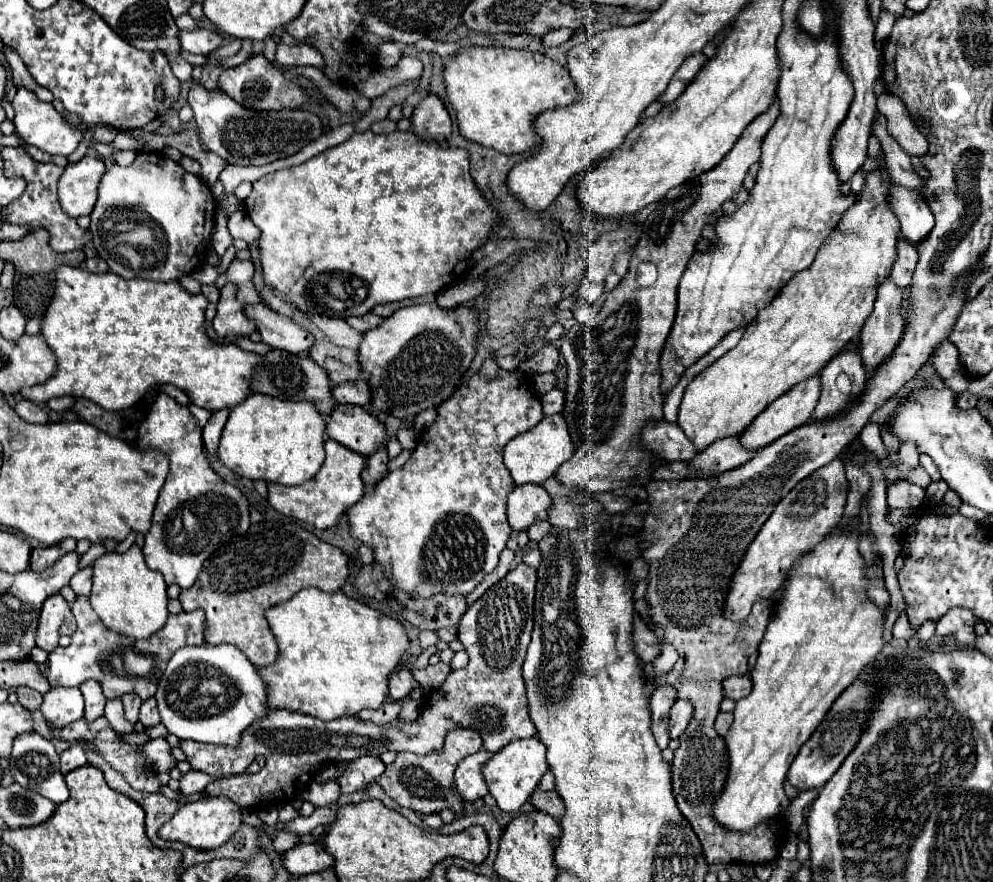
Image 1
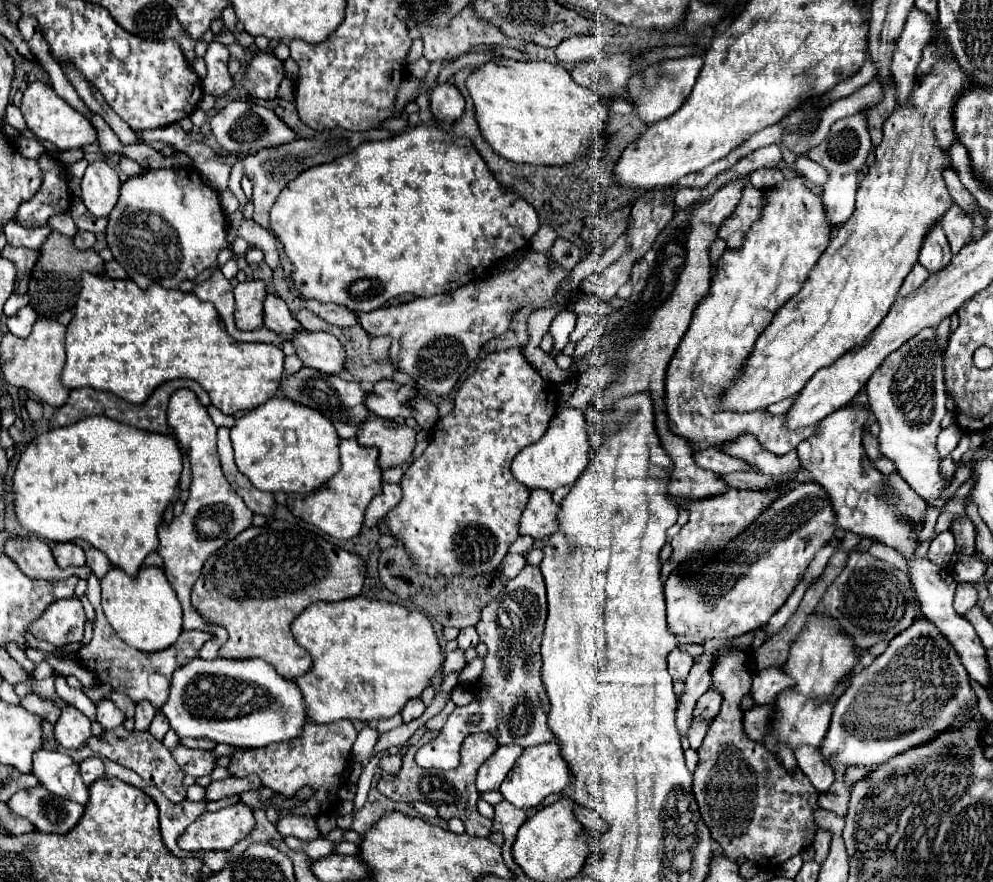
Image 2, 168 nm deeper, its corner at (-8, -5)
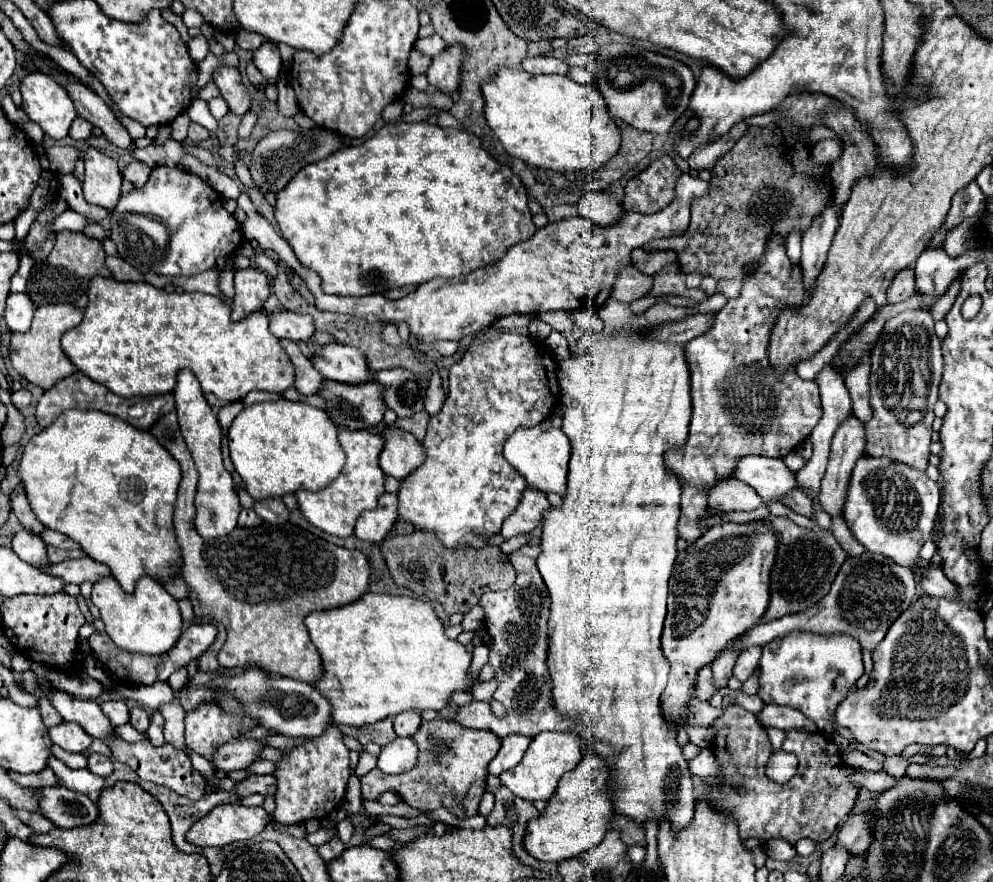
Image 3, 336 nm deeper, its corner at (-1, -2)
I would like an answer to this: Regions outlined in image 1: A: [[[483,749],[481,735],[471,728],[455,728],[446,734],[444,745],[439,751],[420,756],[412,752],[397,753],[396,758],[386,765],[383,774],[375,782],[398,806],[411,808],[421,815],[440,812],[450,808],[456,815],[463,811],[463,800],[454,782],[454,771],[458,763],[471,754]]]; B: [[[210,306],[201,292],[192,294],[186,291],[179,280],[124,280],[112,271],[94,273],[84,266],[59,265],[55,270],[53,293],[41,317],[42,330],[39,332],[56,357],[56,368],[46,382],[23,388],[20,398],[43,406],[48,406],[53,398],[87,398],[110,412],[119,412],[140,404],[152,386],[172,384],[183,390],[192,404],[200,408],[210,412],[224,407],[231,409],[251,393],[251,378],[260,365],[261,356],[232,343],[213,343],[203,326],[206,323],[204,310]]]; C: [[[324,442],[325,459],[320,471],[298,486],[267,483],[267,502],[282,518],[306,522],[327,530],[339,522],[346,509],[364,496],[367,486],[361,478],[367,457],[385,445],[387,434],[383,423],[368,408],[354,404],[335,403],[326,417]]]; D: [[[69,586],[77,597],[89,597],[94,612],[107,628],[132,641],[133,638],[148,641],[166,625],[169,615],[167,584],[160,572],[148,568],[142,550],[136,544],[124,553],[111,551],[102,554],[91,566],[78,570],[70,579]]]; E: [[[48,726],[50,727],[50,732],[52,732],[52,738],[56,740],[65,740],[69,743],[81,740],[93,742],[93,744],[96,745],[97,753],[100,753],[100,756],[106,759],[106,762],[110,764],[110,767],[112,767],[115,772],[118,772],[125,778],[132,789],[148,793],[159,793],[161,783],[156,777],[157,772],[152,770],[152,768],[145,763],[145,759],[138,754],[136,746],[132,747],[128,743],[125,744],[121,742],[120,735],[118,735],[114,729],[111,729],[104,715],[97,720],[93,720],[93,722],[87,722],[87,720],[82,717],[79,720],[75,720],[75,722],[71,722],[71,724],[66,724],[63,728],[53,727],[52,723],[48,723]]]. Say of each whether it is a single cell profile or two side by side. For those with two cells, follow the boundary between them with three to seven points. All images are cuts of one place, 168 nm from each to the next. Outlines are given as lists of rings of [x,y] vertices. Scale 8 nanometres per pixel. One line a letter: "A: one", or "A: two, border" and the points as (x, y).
A: one
B: one
C: two, border (326, 438), (335, 439), (366, 457)
D: two, border (91, 566), (92, 574), (89, 596)
E: one

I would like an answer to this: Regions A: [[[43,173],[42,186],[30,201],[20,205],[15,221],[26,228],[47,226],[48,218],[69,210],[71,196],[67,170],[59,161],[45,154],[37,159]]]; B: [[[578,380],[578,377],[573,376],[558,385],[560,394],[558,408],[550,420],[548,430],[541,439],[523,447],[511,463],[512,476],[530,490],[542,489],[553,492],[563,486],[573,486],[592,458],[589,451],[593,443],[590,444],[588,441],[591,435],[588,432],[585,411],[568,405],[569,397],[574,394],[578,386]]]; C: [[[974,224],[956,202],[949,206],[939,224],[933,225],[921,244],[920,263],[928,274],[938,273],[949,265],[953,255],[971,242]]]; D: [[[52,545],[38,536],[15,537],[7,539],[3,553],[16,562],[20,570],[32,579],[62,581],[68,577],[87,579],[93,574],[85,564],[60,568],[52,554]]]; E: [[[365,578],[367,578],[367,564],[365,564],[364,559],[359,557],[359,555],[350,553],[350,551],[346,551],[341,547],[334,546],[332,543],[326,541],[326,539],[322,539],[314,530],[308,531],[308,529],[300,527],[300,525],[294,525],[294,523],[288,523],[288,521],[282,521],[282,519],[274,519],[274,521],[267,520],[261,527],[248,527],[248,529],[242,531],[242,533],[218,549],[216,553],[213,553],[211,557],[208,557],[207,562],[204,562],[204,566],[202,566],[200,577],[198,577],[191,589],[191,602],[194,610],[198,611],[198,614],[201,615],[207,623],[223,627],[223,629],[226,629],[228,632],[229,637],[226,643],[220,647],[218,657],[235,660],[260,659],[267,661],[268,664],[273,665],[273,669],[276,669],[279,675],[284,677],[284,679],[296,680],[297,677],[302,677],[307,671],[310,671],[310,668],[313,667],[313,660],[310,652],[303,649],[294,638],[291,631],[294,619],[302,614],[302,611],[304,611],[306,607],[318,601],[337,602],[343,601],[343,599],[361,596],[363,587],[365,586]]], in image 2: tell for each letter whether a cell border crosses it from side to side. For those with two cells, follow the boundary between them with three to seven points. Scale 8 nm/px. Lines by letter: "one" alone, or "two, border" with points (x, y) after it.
A: one
B: one
C: two, border (939, 223), (946, 237), (949, 249), (953, 254)
D: one
E: one

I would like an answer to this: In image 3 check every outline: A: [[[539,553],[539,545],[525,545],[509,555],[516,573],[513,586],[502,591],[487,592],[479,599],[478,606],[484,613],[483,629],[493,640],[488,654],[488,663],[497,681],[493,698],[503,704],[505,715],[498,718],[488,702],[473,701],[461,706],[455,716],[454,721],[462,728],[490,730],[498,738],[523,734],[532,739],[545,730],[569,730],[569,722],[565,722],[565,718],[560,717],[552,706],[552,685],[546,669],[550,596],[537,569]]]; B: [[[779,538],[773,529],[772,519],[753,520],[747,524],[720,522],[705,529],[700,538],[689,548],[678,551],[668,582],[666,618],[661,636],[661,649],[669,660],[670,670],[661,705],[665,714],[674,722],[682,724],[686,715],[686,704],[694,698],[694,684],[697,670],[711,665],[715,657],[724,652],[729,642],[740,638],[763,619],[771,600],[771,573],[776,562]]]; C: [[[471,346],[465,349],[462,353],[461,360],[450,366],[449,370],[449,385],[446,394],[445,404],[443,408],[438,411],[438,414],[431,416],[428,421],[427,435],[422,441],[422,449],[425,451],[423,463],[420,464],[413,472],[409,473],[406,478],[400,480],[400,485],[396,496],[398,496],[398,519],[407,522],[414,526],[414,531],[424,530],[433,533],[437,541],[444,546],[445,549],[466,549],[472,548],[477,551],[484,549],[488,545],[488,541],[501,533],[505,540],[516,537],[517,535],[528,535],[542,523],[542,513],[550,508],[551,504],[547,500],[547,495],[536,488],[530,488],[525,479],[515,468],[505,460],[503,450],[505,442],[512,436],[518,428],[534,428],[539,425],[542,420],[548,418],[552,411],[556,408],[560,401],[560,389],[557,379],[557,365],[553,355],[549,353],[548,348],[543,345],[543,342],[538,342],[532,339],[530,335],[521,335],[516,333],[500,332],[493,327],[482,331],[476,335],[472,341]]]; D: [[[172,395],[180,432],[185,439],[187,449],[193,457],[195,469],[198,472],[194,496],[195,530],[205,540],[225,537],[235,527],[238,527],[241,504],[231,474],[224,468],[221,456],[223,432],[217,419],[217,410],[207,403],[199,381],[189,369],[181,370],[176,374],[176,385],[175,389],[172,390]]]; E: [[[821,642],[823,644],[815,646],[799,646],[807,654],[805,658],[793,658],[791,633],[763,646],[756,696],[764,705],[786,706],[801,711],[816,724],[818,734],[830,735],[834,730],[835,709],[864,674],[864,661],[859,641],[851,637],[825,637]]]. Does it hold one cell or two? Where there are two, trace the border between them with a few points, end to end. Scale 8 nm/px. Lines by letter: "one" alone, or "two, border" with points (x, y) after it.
A: one
B: one
C: two, border (527, 486), (522, 492), (514, 510), (502, 522), (501, 532)
D: one
E: one

